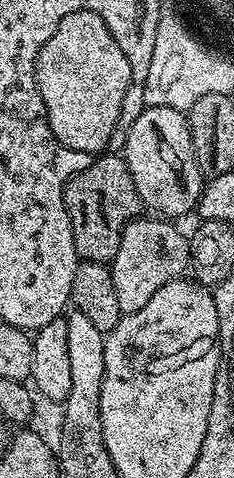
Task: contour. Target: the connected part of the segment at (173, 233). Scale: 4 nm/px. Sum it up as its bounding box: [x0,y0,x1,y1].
[110,214,190,315]

